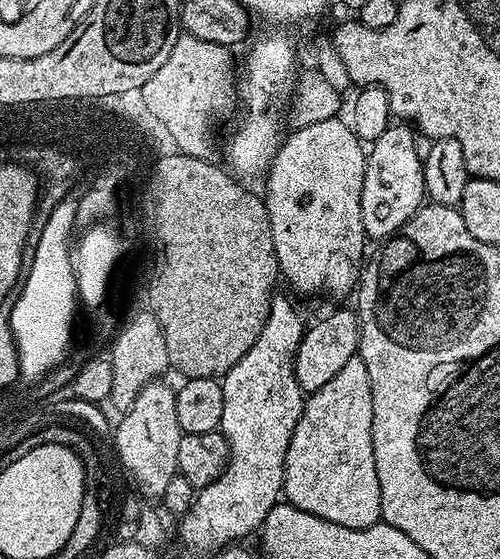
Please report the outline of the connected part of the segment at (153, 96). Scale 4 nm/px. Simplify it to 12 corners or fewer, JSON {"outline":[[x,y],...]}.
{"outline":[[183,33],[144,84],[184,156],[236,98],[227,45]]}

